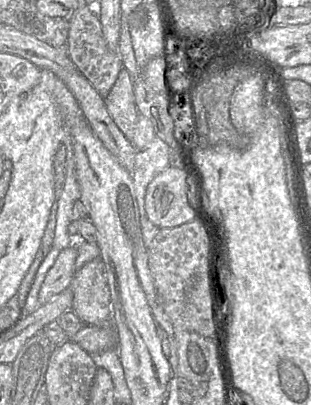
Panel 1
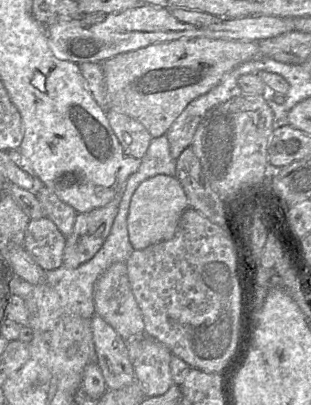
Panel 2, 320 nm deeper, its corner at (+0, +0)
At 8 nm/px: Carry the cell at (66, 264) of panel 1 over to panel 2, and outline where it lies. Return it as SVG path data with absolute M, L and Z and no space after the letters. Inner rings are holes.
M115 196L103 207L76 215L72 232L65 241L62 266L77 268L99 251L111 230L120 197Z

